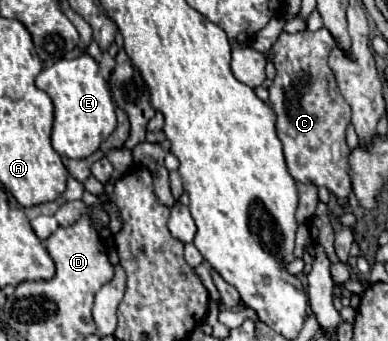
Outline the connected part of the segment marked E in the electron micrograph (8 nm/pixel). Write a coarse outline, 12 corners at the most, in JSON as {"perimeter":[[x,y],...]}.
{"perimeter":[[89,54],[35,84],[55,106],[51,146],[87,158],[115,130],[115,106]]}

